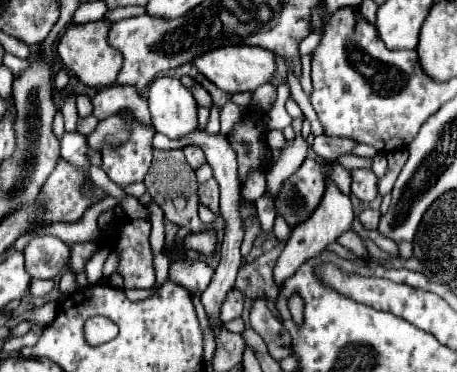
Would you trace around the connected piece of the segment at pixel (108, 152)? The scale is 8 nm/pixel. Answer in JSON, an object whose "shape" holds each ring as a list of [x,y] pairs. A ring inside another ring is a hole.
{"shape":[[[121,108],[117,116],[131,122],[131,132],[125,142],[101,148],[103,170],[119,186],[127,186],[131,182],[143,182],[153,156],[151,140],[155,136],[155,128],[141,124],[129,108]]]}

